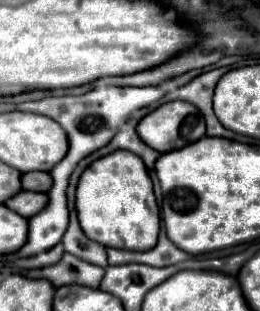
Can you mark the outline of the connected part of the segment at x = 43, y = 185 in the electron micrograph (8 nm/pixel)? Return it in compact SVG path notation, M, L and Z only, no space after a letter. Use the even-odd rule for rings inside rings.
M33 171L33 173L25 173L21 177L21 183L23 183L25 191L47 193L53 187L53 177L49 173L43 173L43 171Z

